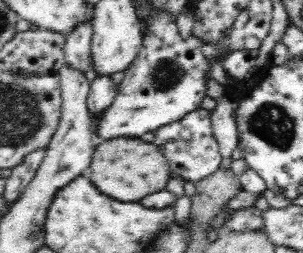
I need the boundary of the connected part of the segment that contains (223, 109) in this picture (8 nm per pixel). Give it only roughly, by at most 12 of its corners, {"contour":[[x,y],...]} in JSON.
{"contour":[[223,97],[211,110],[220,168],[230,170],[239,146],[235,110],[239,103]]}

